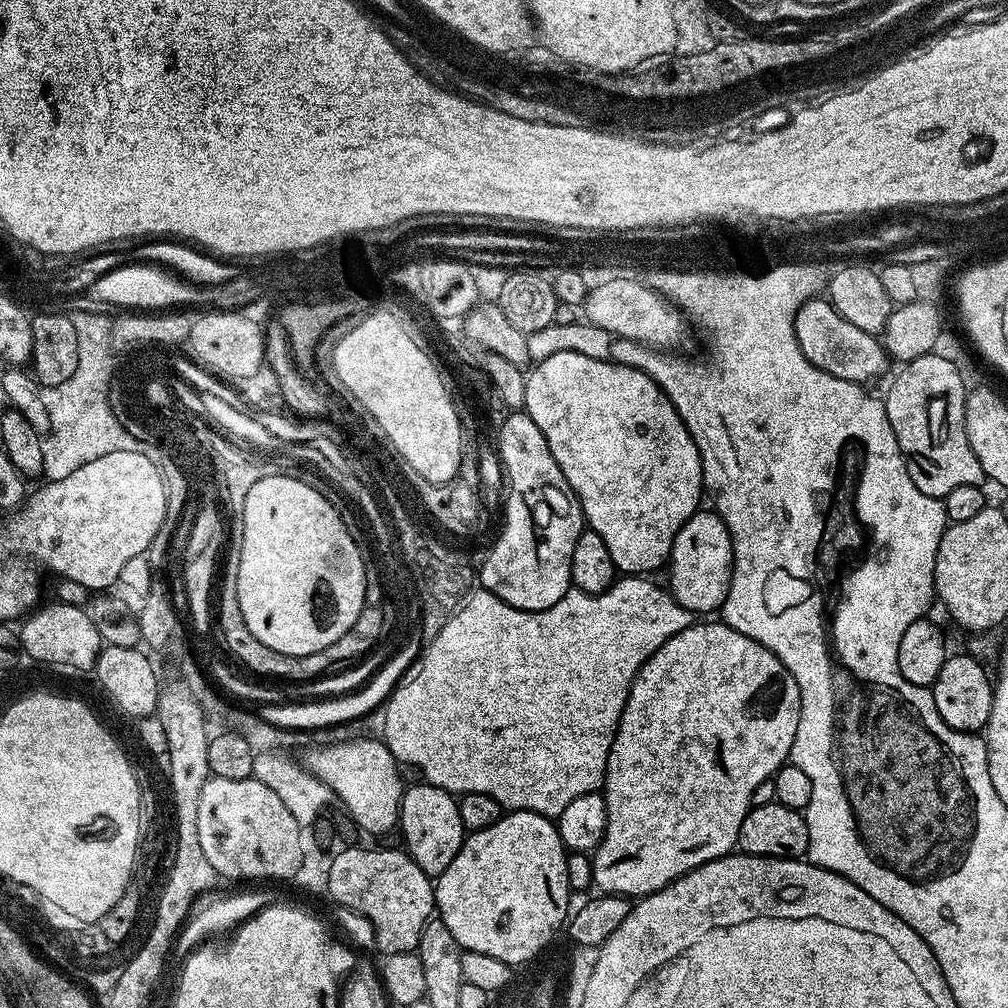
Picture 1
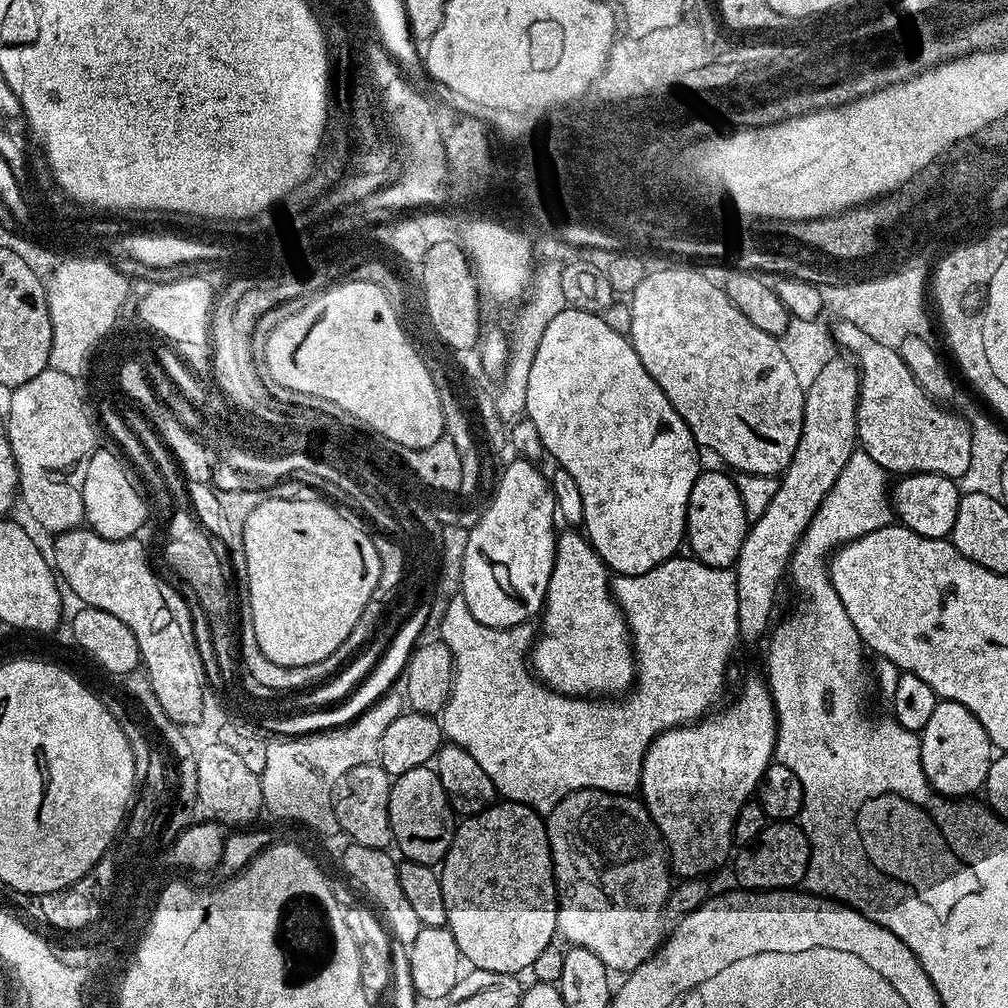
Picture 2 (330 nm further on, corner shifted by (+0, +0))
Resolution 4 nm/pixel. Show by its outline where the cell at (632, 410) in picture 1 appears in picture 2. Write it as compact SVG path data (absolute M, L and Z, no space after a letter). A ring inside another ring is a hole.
M577 308L562 309L561 313L556 314L546 326L545 333L542 334L538 344L537 354L534 356L530 369L529 382L526 384L525 413L527 420L534 422L534 427L538 429L538 438L542 438L545 453L549 457L552 455L556 459L555 463L564 468L566 474L570 474L570 478L574 478L578 491L582 494L582 510L584 511L582 528L586 533L586 539L613 573L622 576L646 574L659 566L662 561L673 559L677 555L676 547L682 544L686 536L690 490L702 471L699 456L701 453L698 451L696 440L692 436L692 431L686 426L686 422L682 422L674 406L670 406L666 394L662 394L654 378L650 378L650 374L642 366L638 354L631 346L629 337L614 334L614 330L606 326L603 315L583 312Z

